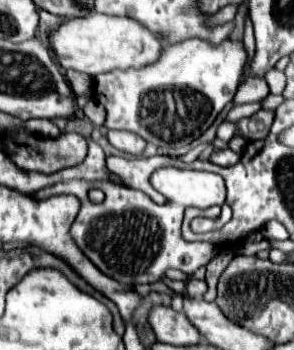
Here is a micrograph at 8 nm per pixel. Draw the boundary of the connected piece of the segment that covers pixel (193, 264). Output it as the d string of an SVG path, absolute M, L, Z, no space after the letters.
M81 180L59 182L55 186L35 192L33 196L49 198L57 194L73 194L81 200L81 210L71 226L71 236L83 250L83 254L113 280L123 284L153 284L161 280L161 276L169 268L177 268L191 276L201 266L207 266L207 262L219 252L215 244L183 240L181 222L186 208L179 202L169 200L167 204L158 205L151 198L147 198L147 194L121 184L99 182L99 188L105 192L105 200L101 204L93 204L89 200L87 192L91 190L91 182Z

